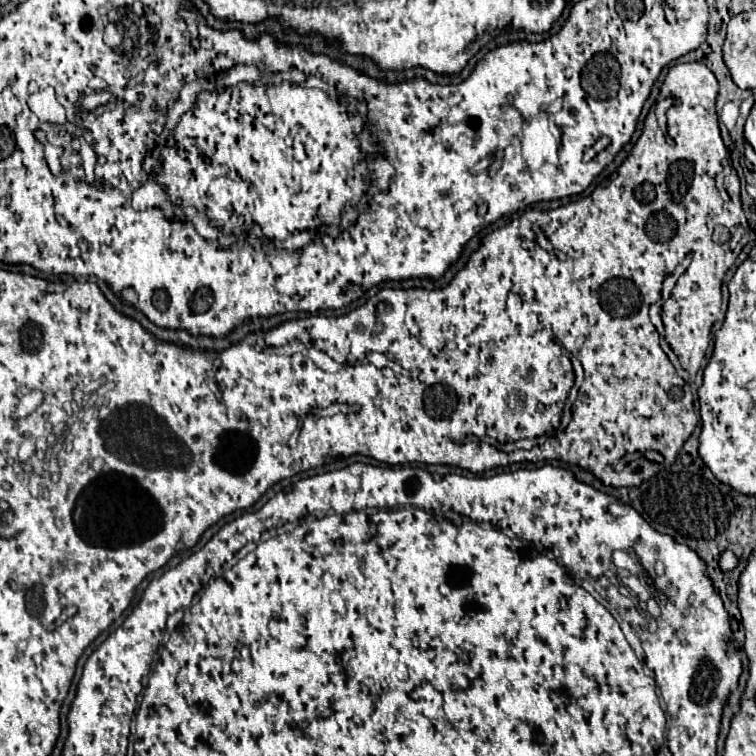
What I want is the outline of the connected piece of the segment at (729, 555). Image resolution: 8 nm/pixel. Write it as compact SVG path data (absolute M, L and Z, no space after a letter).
M725 549L721 555L719 555L719 563L721 567L727 567L727 571L733 571L739 563L739 555L735 555L731 549Z

